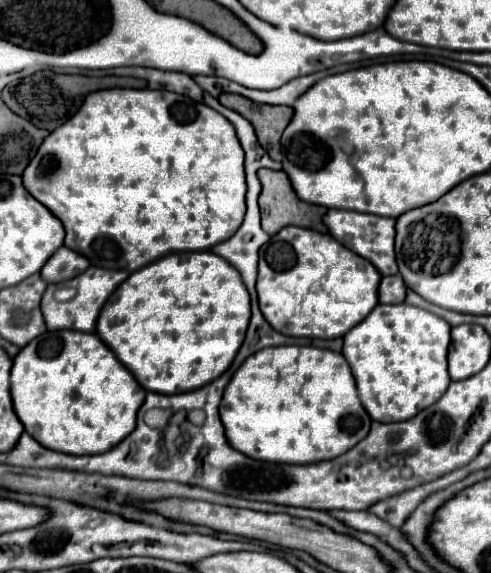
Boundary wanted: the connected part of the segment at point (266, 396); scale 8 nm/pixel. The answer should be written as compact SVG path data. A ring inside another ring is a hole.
M272 346L248 356L224 388L220 418L234 450L254 460L282 464L314 464L338 458L364 440L372 424L358 400L356 382L344 356L314 346Z

